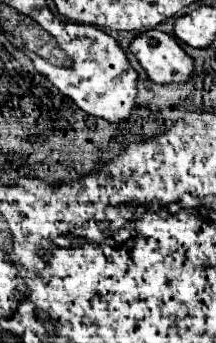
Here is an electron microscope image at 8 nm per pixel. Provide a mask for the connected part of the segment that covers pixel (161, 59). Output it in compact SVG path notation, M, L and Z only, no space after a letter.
M146 31L130 43L130 51L148 71L154 83L188 83L194 75L192 57L178 45L178 41L162 31Z

